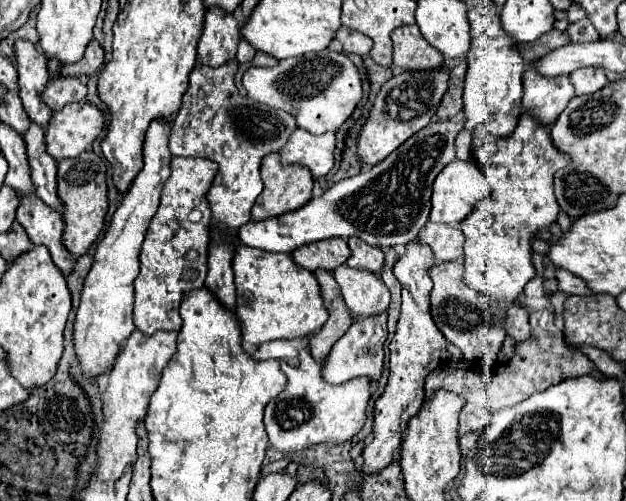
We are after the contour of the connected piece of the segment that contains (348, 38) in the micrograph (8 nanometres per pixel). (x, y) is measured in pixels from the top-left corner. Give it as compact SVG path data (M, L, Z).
M341 26L335 34L335 38L343 44L343 52L347 54L359 54L359 56L367 56L371 50L371 38L359 34L357 30L345 28Z

